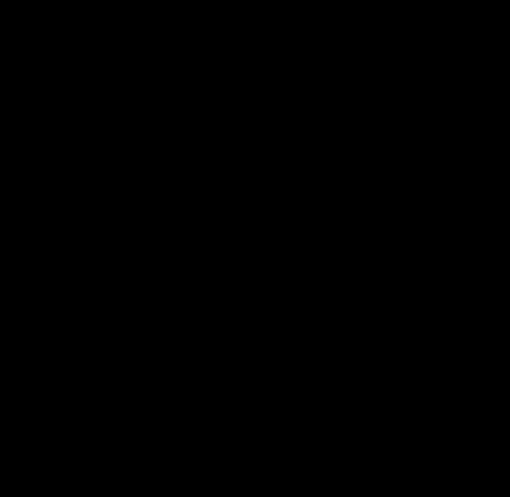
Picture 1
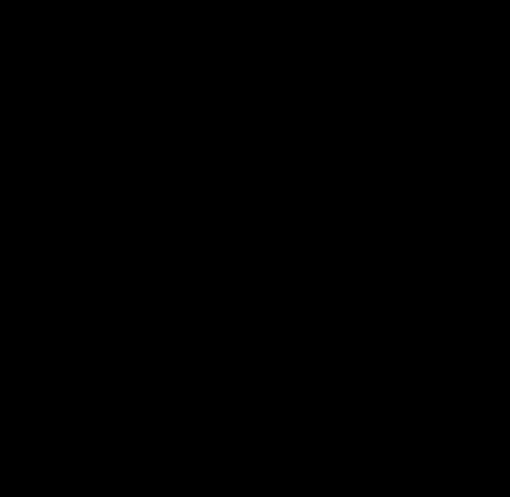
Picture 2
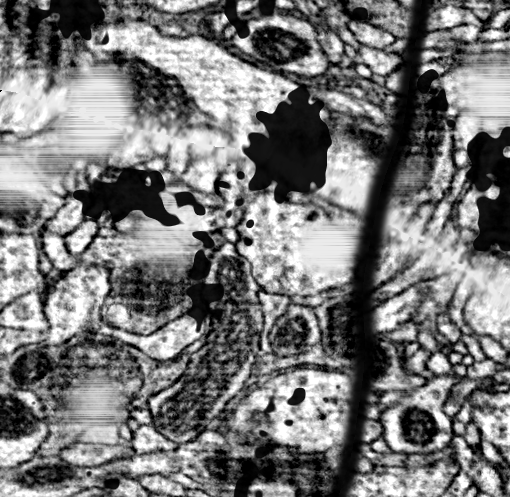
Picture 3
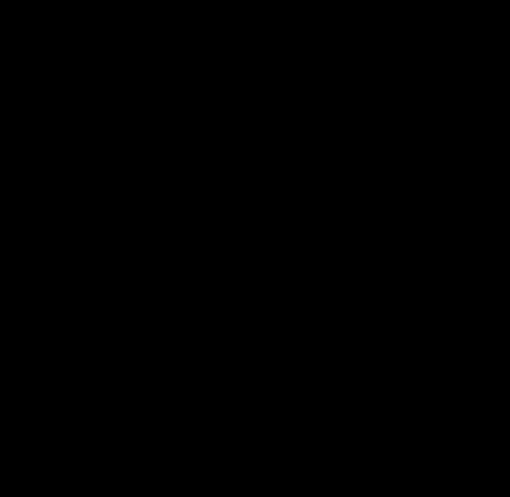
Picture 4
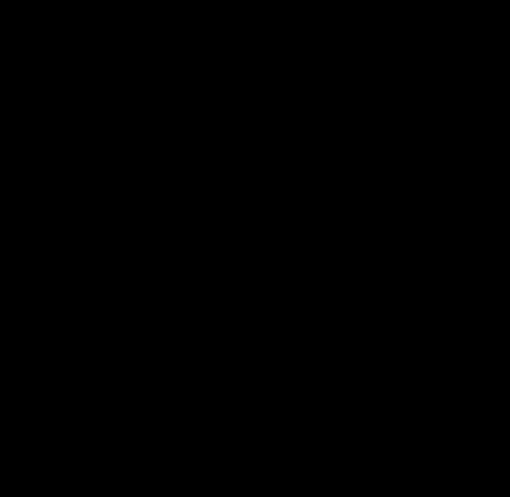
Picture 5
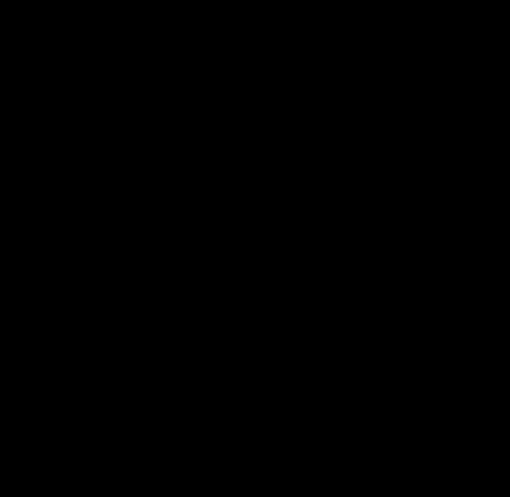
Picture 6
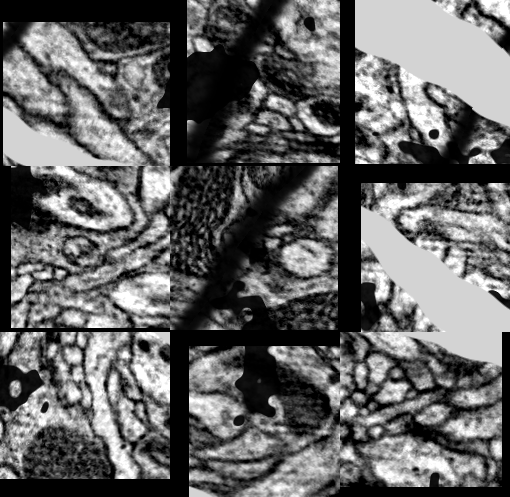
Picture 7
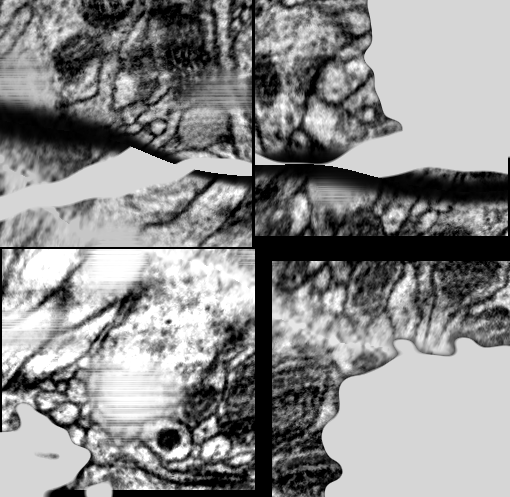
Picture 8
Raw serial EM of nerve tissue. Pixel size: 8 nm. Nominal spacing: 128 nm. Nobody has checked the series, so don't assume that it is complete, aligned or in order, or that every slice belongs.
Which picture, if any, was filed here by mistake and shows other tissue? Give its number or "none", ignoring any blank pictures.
none

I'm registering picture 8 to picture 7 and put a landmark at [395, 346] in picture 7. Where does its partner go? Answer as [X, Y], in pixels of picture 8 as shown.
[73, 340]

